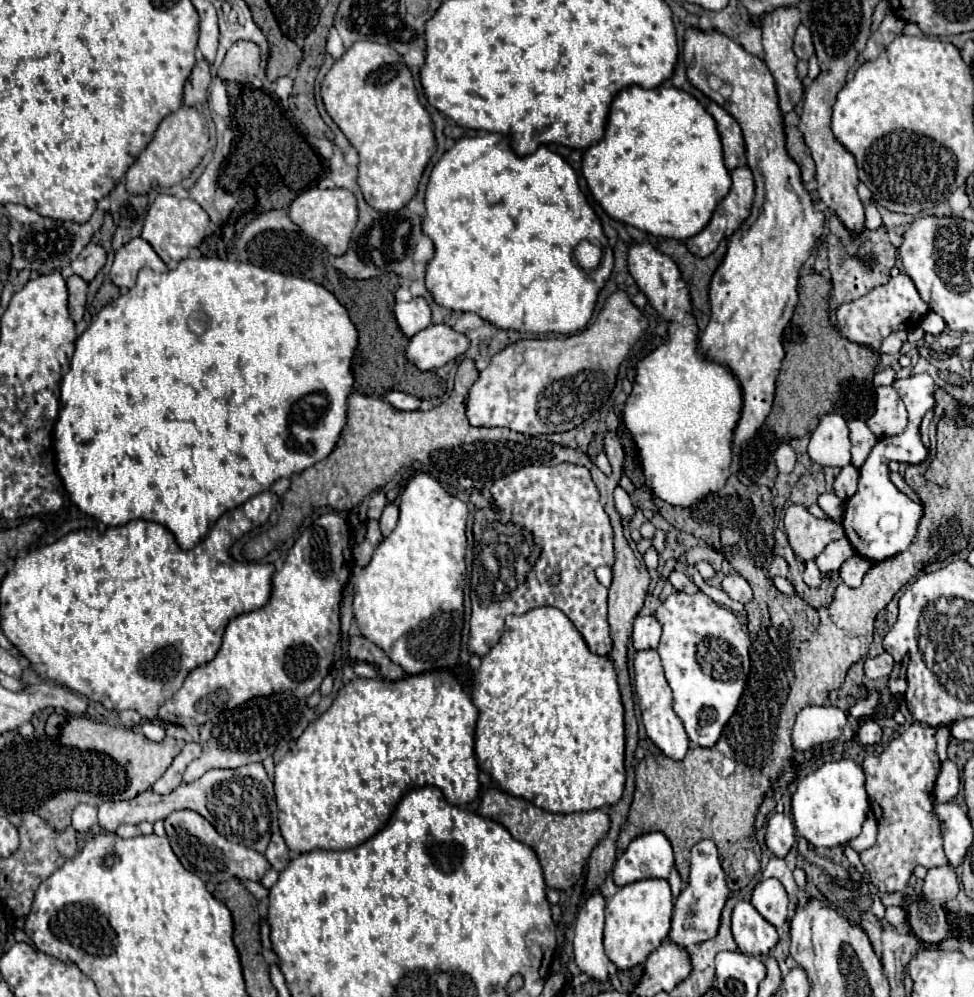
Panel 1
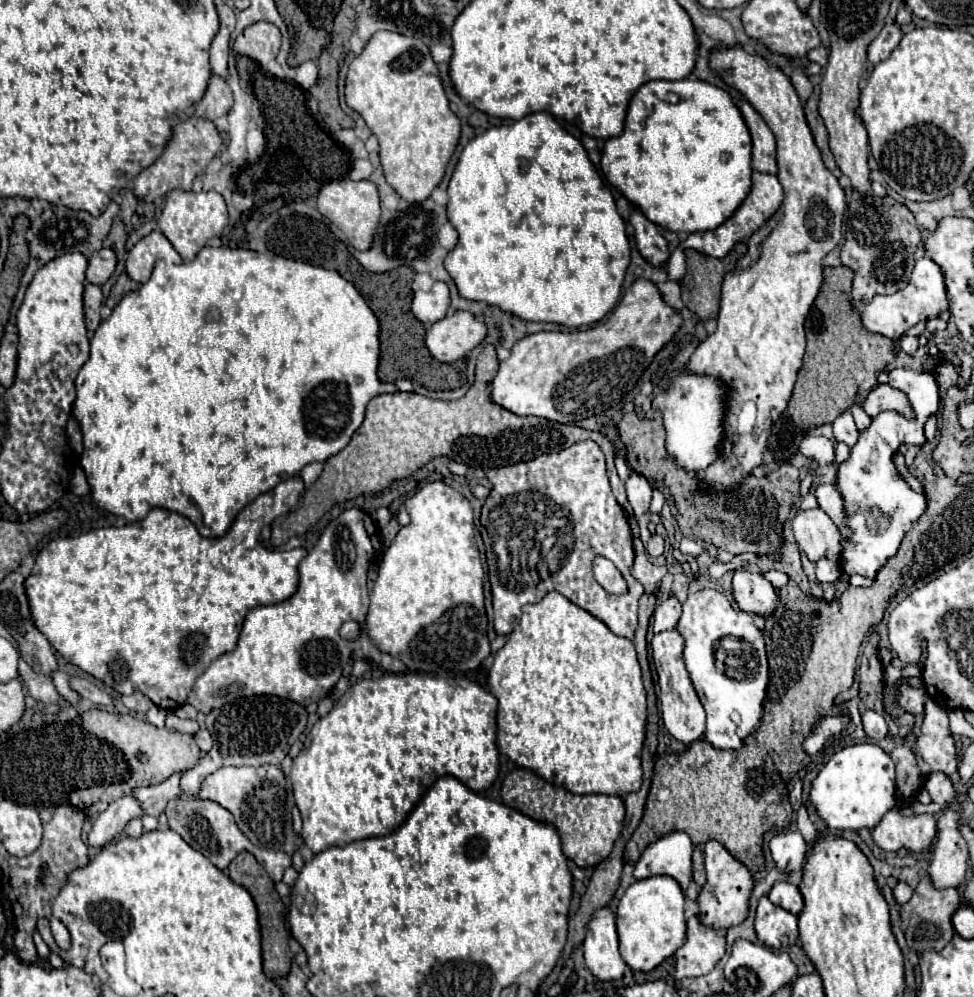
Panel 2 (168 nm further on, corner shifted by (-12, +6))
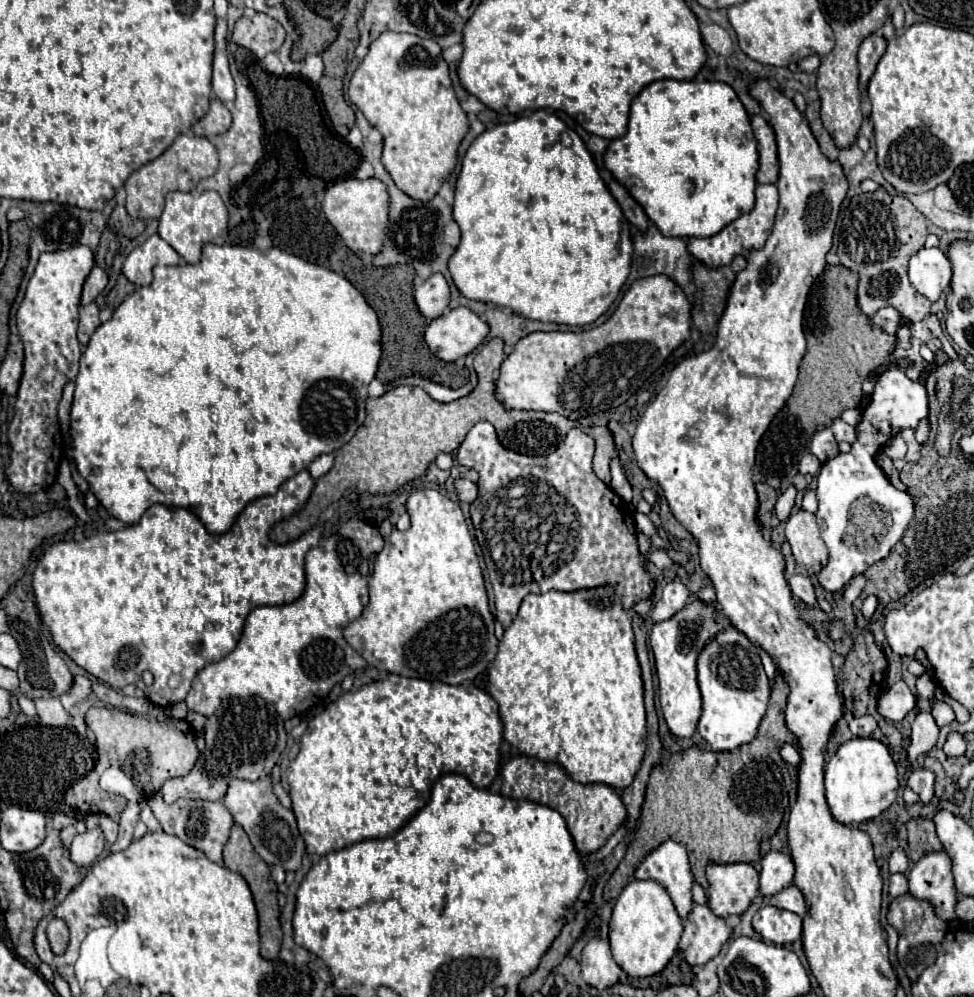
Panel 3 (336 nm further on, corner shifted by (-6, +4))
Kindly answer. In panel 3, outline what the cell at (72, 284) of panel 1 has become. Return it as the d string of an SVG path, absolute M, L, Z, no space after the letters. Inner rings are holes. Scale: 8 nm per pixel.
M96 303L80 305L80 321L78 321L78 341L80 341L80 345L88 343L90 335L96 331L98 325L100 325L98 305Z

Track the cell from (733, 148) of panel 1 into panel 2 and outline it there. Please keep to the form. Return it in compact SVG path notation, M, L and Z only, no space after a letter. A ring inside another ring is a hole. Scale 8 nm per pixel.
M742 103L740 111L742 111L744 121L752 135L752 167L754 167L754 171L776 175L776 171L778 171L776 141L774 141L772 131L764 123L762 115L750 103Z

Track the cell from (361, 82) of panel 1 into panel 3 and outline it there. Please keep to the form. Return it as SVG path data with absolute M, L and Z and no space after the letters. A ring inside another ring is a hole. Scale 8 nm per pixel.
M384 31L378 39L370 43L368 55L354 71L348 85L348 97L364 113L366 121L382 133L382 165L394 179L396 187L412 199L430 201L438 193L442 183L448 179L448 175L454 171L458 145L468 133L468 119L456 99L440 45L414 37L412 33Z

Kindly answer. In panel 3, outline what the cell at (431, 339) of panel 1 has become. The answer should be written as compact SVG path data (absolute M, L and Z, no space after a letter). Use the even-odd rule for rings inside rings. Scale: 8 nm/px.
M466 307L450 309L434 319L424 333L426 345L442 361L456 361L472 353L486 337L488 323Z

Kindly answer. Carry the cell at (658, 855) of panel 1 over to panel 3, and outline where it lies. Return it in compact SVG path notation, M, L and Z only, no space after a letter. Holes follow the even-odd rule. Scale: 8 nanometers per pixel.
M674 839L656 847L634 873L636 879L658 881L672 897L678 915L684 919L692 909L692 873L688 865L686 847Z

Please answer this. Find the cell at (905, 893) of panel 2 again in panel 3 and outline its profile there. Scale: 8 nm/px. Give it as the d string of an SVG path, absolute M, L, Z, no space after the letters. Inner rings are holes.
M904 873L890 875L890 897L898 897L908 891L908 879Z

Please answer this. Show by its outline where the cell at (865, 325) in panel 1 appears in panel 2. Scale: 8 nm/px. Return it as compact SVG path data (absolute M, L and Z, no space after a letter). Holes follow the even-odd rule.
M922 257L916 261L916 267L912 271L912 277L906 289L902 289L896 295L876 295L870 303L854 303L854 307L858 309L862 323L868 331L880 333L892 341L898 341L918 321L936 319L940 313L948 311L944 273L940 271L940 265L934 259Z

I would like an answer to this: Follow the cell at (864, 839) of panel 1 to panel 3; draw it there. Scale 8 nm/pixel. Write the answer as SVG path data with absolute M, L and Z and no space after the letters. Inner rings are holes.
M916 769L908 781L906 781L906 787L916 791L920 795L920 801L924 805L930 805L932 803L932 797L934 797L934 783L936 783L936 775L928 769Z

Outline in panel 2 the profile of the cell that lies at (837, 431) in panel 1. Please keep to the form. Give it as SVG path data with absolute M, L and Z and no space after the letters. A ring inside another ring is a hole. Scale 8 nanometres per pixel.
M850 411L842 413L836 421L834 421L834 437L836 441L844 441L848 447L852 447L858 439L858 429L854 425L854 419L850 415Z

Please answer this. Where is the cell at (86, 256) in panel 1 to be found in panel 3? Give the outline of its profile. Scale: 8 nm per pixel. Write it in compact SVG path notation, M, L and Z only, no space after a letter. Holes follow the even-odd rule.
M94 265L90 275L86 277L84 289L82 289L82 305L94 301L98 297L98 293L108 285L108 275L100 265Z

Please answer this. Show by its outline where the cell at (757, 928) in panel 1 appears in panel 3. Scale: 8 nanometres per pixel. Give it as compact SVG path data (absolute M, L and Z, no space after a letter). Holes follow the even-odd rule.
M772 905L760 907L760 911L752 919L752 927L760 933L766 943L774 945L790 945L800 939L802 919L796 913L776 909Z

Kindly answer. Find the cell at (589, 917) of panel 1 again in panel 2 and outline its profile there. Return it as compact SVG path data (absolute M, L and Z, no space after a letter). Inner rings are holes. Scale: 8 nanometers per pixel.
M608 907L596 911L586 927L584 959L590 973L600 981L616 981L626 971L626 963L618 953L614 911Z

